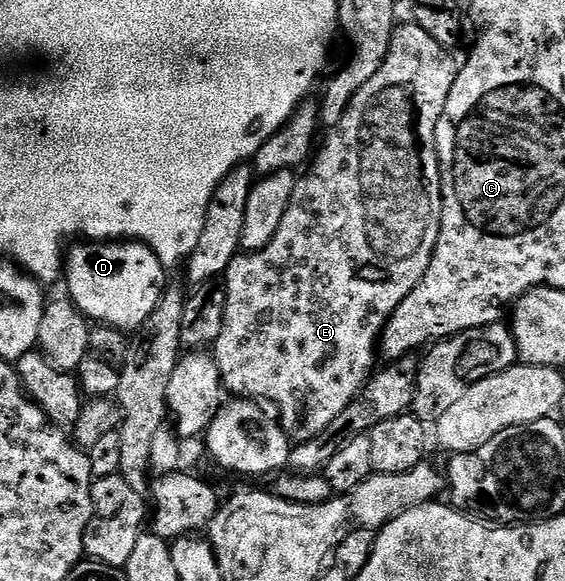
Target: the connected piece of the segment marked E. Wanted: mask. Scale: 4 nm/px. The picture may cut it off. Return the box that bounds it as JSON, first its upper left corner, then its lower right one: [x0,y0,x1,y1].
[212,21,460,444]

